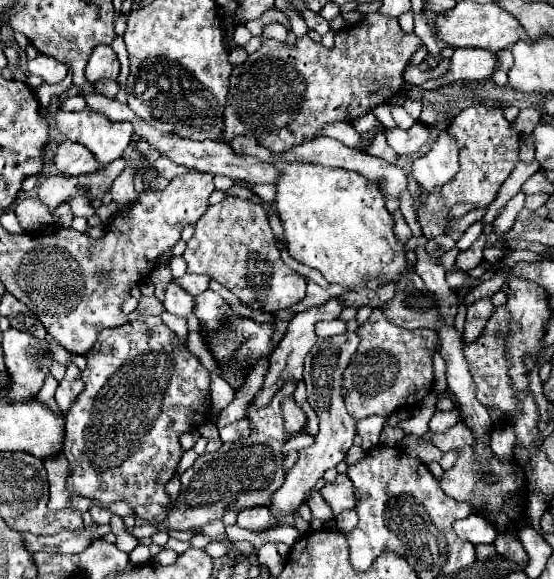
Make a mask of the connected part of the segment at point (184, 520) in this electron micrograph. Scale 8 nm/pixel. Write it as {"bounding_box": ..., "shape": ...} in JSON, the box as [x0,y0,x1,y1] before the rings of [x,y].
{"bounding_box":[161,382,295,530],"shape":[[[287,382],[273,396],[273,402],[269,404],[269,408],[257,408],[257,406],[249,404],[249,420],[251,420],[251,430],[253,430],[251,436],[245,438],[245,440],[239,440],[239,442],[223,444],[213,454],[201,454],[195,460],[195,464],[181,474],[183,486],[181,486],[179,498],[175,502],[175,508],[161,522],[163,526],[173,528],[173,530],[193,530],[193,528],[201,528],[203,524],[207,524],[211,520],[221,520],[223,514],[229,512],[229,510],[241,512],[241,510],[253,508],[253,506],[271,506],[273,494],[285,482],[285,468],[283,468],[283,454],[281,454],[281,448],[285,444],[285,426],[283,426],[283,416],[281,416],[281,398],[285,394],[291,394],[293,390],[295,390],[295,382]]]}

